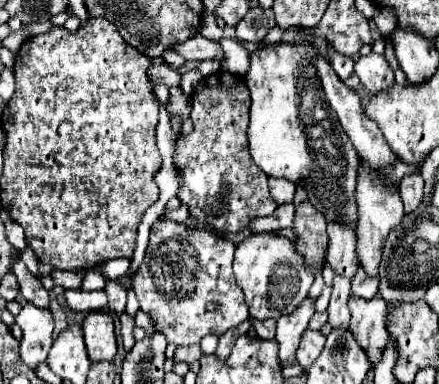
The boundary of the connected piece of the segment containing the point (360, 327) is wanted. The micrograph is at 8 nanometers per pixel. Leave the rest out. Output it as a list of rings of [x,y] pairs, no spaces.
[[[375,295],[371,301],[365,299],[349,299],[349,311],[351,311],[351,333],[355,335],[355,341],[363,351],[367,353],[373,367],[379,363],[379,357],[383,357],[383,351],[389,341],[389,333],[385,329],[385,315],[387,315],[387,303]]]

